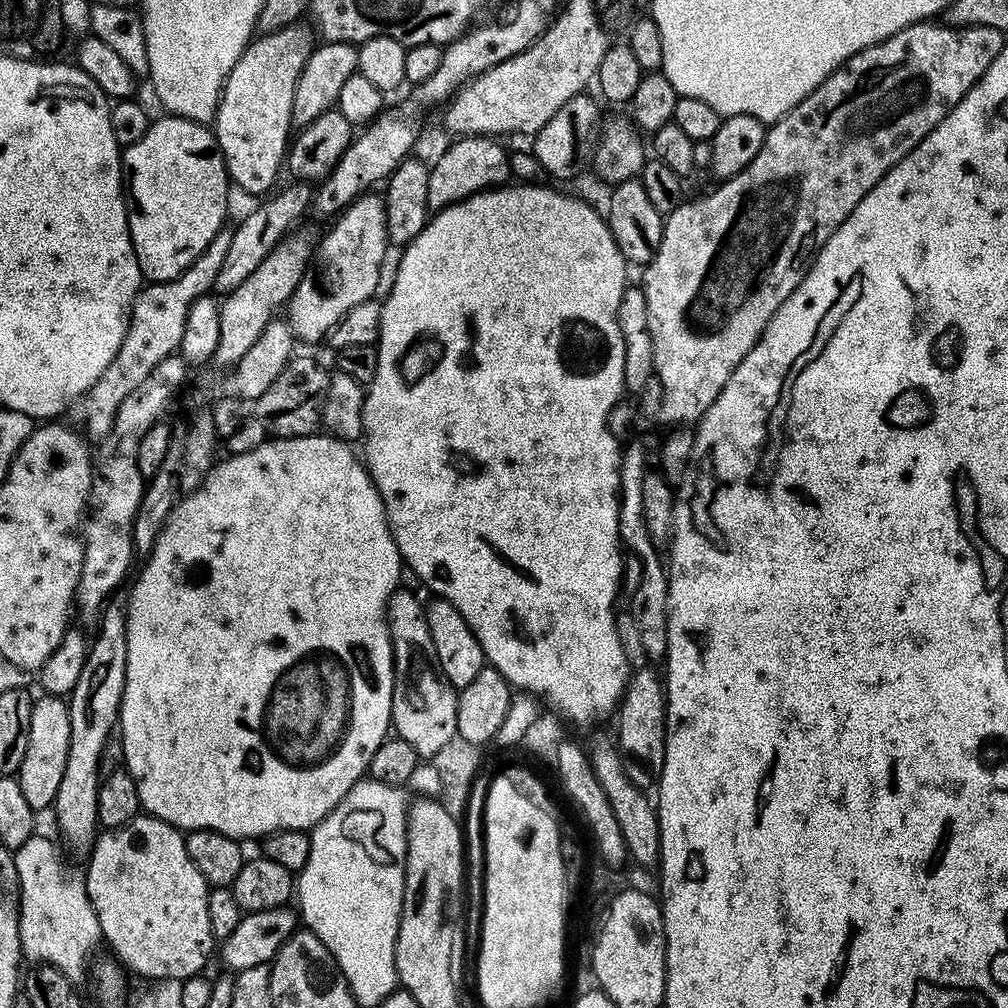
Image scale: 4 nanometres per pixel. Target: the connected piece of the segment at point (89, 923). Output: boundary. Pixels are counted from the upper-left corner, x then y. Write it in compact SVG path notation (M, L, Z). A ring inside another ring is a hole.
M36 836L36 884L20 885L20 950L36 964L54 966L67 980L80 982L90 968L88 955L101 943L98 918L83 879L64 869L53 841Z

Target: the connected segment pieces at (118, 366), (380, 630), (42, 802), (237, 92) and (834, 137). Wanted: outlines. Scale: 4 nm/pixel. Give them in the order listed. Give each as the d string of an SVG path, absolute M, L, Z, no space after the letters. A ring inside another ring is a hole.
M222 230L214 234L210 246L175 280L158 280L148 282L141 287L136 300L132 303L132 313L128 315L128 329L122 338L122 346L118 354L106 366L102 378L93 386L86 397L88 404L88 432L93 441L104 440L116 428L116 415L124 403L131 401L147 384L150 374L158 366L179 349L182 334L186 330L186 318L190 314L190 306L198 302L198 298L209 295L216 287L218 270L222 270L222 261L230 251L231 231Z
M324 435L269 438L254 450L229 455L229 460L221 459L203 484L189 491L172 509L151 556L147 557L148 565L132 588L132 597L126 600L126 682L118 717L122 725L118 739L124 747L123 767L134 778L141 809L178 829L209 828L233 838L263 838L287 828L311 830L336 809L340 799L367 773L374 750L382 746L392 728L388 603L402 580L400 551L365 461L352 453L351 443L335 435Z
M41 695L32 701L30 734L26 738L26 754L20 763L18 779L22 795L33 813L43 808L52 808L56 803L58 785L66 770L66 758L70 754L70 714L68 702L63 696Z
M293 26L257 35L245 48L238 62L234 62L234 70L230 70L224 83L220 105L216 108L214 135L216 141L220 143L220 153L223 154L224 164L228 168L229 181L235 187L237 184L244 192L267 193L273 187L271 184L275 182L276 175L282 172L282 165L290 147L290 133L294 128L292 123L294 90L298 86L302 66L306 66L306 58L314 47L313 33L307 27L306 29L300 27Z
M921 22L898 30L898 34L851 56L839 70L830 73L805 100L798 102L794 110L790 110L781 120L771 125L765 131L762 150L754 154L754 162L747 164L737 176L717 183L717 188L709 196L700 196L697 200L689 199L663 217L661 244L657 248L656 256L643 269L642 287L646 298L646 314L650 322L650 338L654 342L654 372L664 388L664 401L677 425L692 426L695 420L700 420L703 416L705 419L711 413L712 404L718 394L722 394L730 374L734 374L742 358L746 358L746 354L750 354L752 347L760 340L778 306L782 306L782 302L786 302L786 298L790 298L790 294L794 294L794 290L802 283L816 253L828 241L830 234L834 234L834 230L842 226L844 219L852 213L854 206L858 206L858 202L862 202L862 198L866 198L872 187L895 164L902 162L902 158L906 158L906 154L910 154L910 150L914 150L914 146L918 146L918 142L922 142L922 138L926 138L926 134L930 134L930 130L934 130L938 122L942 122L942 118L946 118L946 114L950 114L950 110L958 106L958 102L962 102L970 86L974 86L974 82L978 82L982 74L986 74L990 62L998 58L1005 43L1005 33L981 24L953 28L943 22Z

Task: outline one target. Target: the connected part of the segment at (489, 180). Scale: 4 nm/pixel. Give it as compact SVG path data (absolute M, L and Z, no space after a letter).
M482 135L461 136L453 141L436 161L431 161L428 170L430 187L426 189L426 198L432 210L448 208L470 198L475 192L487 192L490 188L507 185L512 175L509 149L504 149L499 139Z

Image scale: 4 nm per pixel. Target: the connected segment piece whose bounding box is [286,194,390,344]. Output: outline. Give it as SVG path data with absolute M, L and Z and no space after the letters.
M379 195L357 197L335 217L332 229L315 245L314 255L298 282L292 299L286 305L286 319L297 341L316 344L325 339L328 331L354 306L373 299L380 284L380 267L384 251L390 248L386 234L384 201Z

